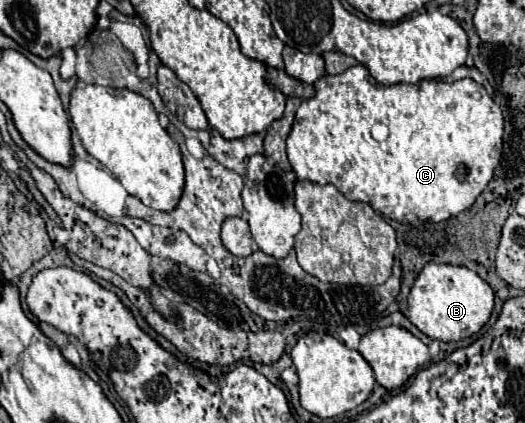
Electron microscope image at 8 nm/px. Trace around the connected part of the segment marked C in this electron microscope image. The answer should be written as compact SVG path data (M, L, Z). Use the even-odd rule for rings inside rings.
M358 64L342 74L320 78L314 88L316 96L300 104L286 140L288 160L298 180L334 184L348 200L366 202L378 214L410 226L442 222L464 212L492 180L502 156L504 118L500 106L472 78L452 84L422 80L418 84L382 86L370 80L368 70ZM460 168L466 170L464 176L458 172Z

